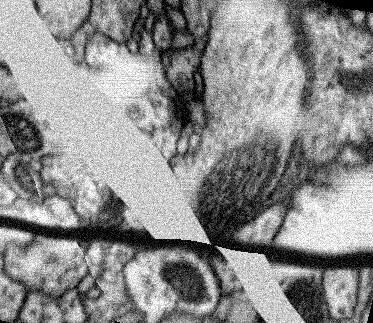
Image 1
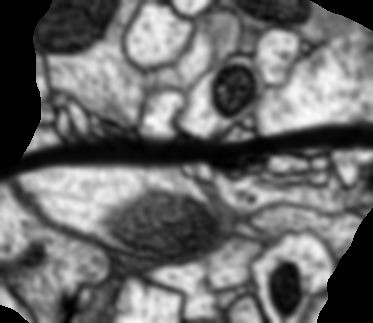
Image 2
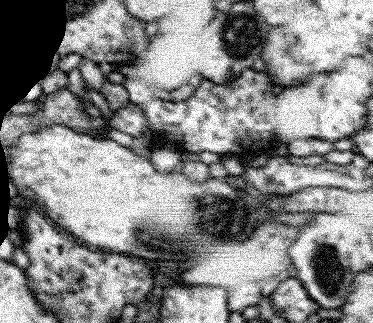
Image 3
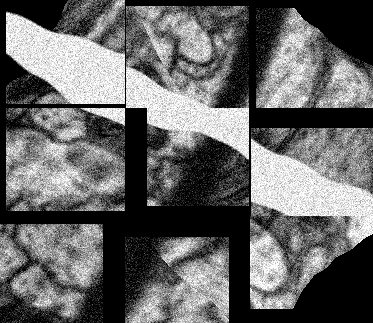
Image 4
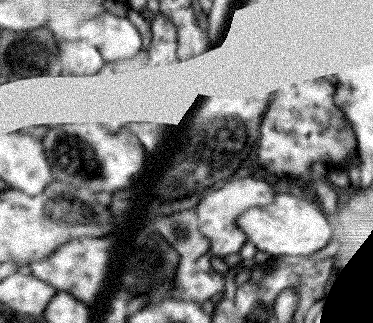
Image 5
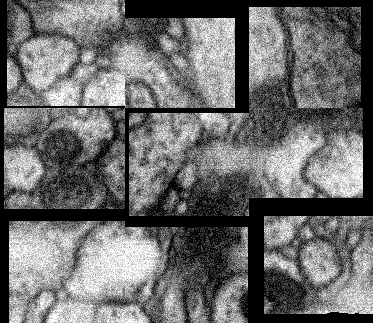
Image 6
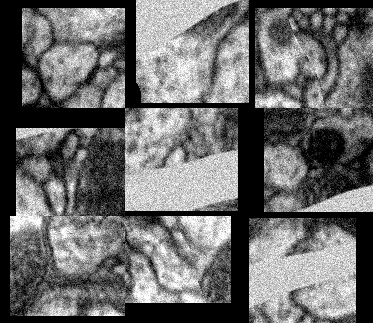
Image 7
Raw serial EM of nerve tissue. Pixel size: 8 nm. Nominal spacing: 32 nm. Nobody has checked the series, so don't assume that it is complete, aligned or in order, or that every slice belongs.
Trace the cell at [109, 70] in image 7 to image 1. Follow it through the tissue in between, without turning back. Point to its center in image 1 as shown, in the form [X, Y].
[80, 39]

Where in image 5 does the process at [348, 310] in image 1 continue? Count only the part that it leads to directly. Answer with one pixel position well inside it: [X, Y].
[285, 303]

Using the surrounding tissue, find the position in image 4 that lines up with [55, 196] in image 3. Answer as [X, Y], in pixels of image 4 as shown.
[297, 48]

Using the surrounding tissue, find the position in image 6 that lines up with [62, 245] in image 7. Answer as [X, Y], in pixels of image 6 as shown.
[305, 94]

